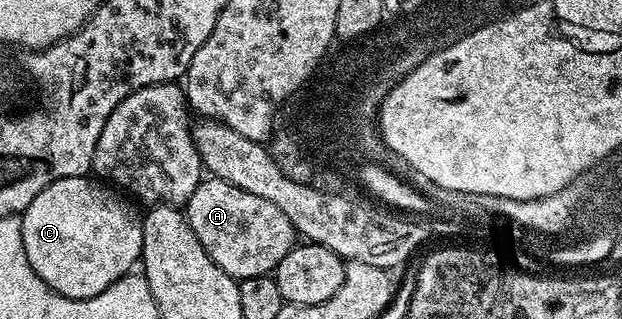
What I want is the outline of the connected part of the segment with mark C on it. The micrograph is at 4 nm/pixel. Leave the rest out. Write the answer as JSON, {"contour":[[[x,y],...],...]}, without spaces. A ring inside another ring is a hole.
{"contour":[[[88,175],[82,177],[59,177],[58,180],[51,181],[24,209],[20,217],[20,230],[22,231],[22,247],[26,251],[26,259],[33,271],[42,279],[42,283],[46,283],[58,295],[66,295],[75,301],[102,295],[102,291],[106,291],[106,287],[113,285],[119,277],[127,277],[129,273],[133,272],[135,265],[132,264],[135,261],[137,264],[141,260],[140,252],[142,251],[142,227],[144,222],[141,214],[139,212],[136,214],[119,196],[124,198],[119,192],[109,188],[107,184],[101,183]]]}

